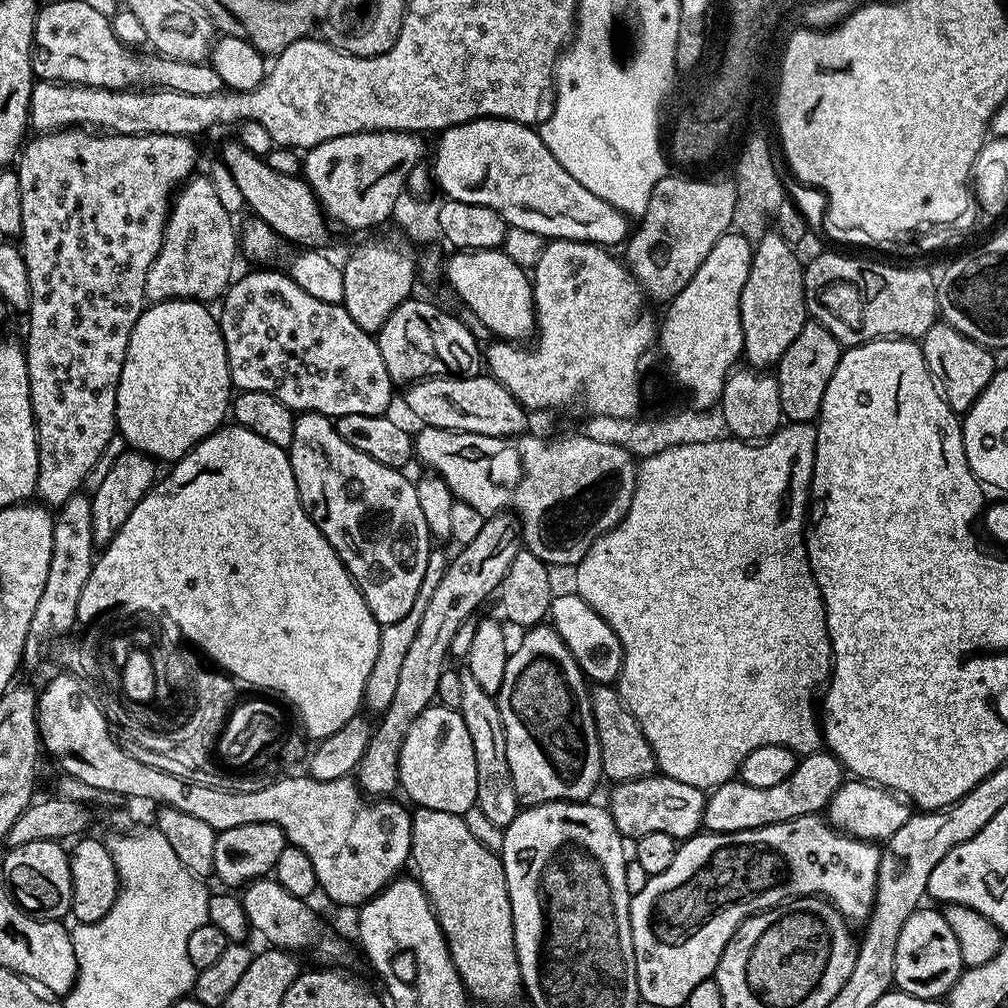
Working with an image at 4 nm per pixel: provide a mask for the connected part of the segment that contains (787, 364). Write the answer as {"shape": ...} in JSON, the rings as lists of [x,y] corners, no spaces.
{"shape":[[[815,322],[805,324],[802,334],[790,342],[786,354],[780,359],[774,375],[778,382],[780,401],[785,417],[792,422],[812,422],[820,415],[822,394],[826,394],[826,386],[830,386],[830,378],[834,374],[834,366],[838,366],[842,346],[826,330],[826,326]]]}

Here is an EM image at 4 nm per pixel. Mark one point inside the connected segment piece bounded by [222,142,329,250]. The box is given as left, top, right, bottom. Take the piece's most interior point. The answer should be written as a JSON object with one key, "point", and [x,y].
{"point":[287,204]}

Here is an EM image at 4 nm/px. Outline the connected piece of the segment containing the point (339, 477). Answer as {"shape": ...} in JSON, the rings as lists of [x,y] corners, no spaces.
{"shape":[[[317,412],[296,416],[294,438],[286,451],[302,506],[351,574],[366,606],[370,606],[370,614],[374,614],[382,626],[406,618],[410,606],[414,606],[414,598],[418,598],[418,586],[422,586],[422,578],[426,578],[428,555],[434,550],[415,483],[408,481],[401,469],[386,466],[370,458],[370,454],[362,454],[362,450],[354,450],[354,446],[336,432],[335,423]]]}

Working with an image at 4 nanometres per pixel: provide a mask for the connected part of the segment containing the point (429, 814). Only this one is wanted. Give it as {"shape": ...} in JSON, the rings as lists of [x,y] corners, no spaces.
{"shape":[[[417,807],[412,812],[411,867],[416,867],[415,879],[424,887],[428,901],[440,923],[448,943],[450,958],[464,983],[464,991],[473,1001],[485,1000],[488,1004],[512,1004],[522,996],[520,967],[514,942],[514,922],[510,910],[510,894],[506,886],[504,864],[499,855],[491,852],[470,830],[466,830],[463,816],[442,810]]]}

